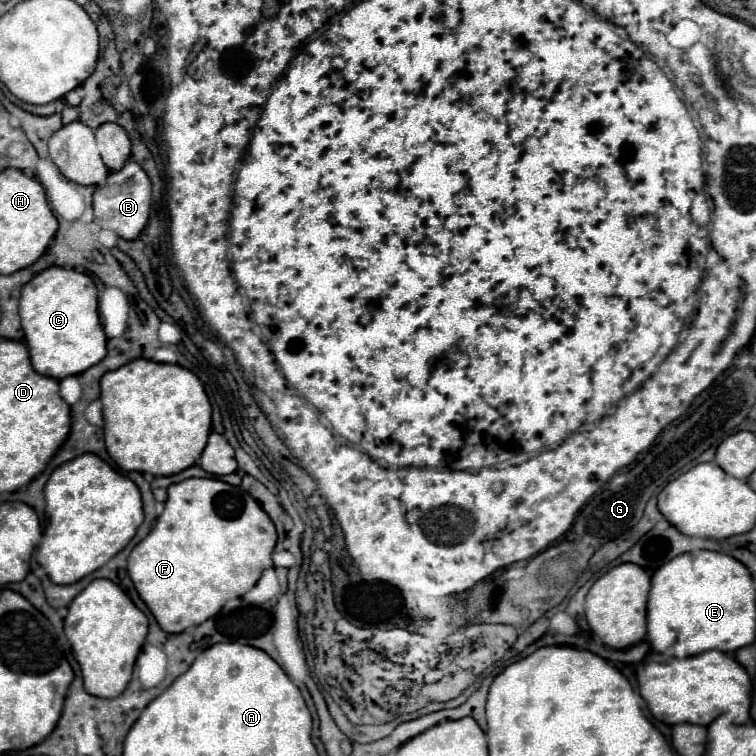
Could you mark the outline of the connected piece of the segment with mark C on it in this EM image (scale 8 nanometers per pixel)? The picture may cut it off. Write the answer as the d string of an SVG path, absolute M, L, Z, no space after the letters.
M49 266L35 274L21 290L21 326L33 368L55 380L77 376L105 358L107 336L97 314L97 288L89 274L73 268Z

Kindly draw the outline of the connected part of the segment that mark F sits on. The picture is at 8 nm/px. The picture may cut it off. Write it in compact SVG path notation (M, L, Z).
M187 478L187 480L183 480L183 482L179 482L179 484L171 484L171 486L167 488L165 510L163 510L163 514L157 518L157 524L155 524L155 528L147 534L147 538L141 540L141 542L133 548L133 552L131 552L131 556L129 556L129 568L127 568L127 572L129 572L131 580L133 580L133 584L135 584L137 592L139 592L139 596L143 598L143 602L149 606L149 610L151 610L153 616L155 616L155 620L159 622L159 626L161 626L165 632L177 634L177 632L183 632L183 630L189 628L189 626L201 624L201 622L205 622L207 618L215 616L215 614L223 608L223 604L225 604L229 598L239 598L239 596L243 596L247 590L251 590L251 588L255 586L255 582L259 580L261 572L263 572L265 568L271 568L271 566L273 566L273 562L271 562L271 552L273 552L273 548L275 548L275 542L277 542L277 530L275 530L271 518L265 514L265 510L259 506L259 502L257 502L249 492L245 492L245 490L239 488L239 486L231 486L231 484L227 484L227 482L219 480L219 478Z

